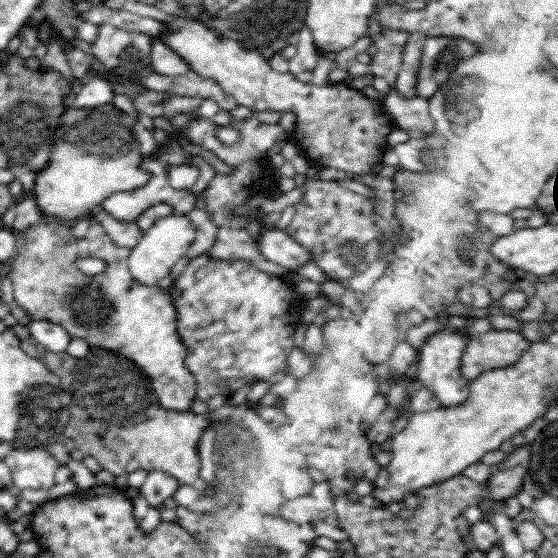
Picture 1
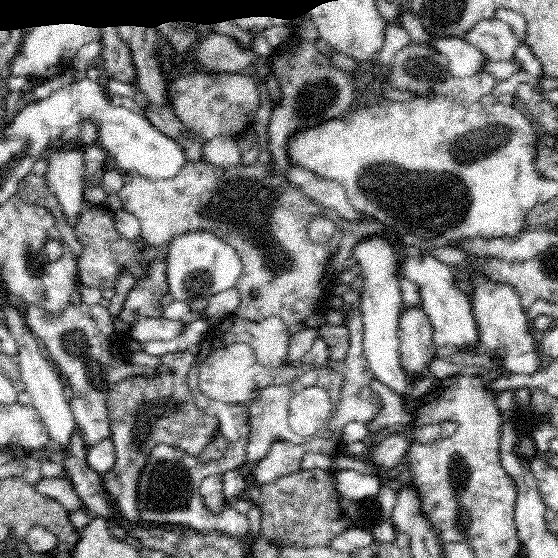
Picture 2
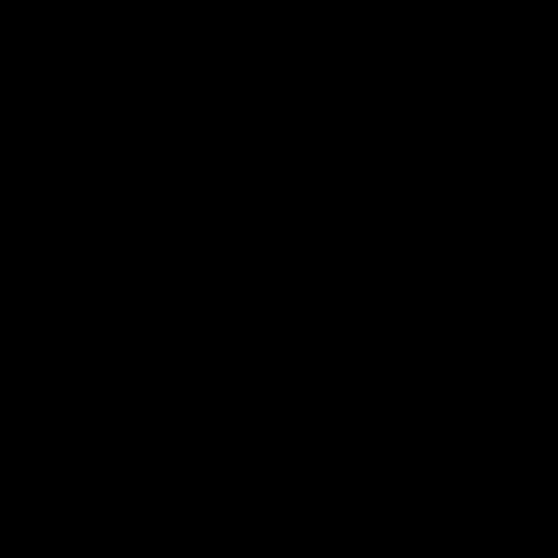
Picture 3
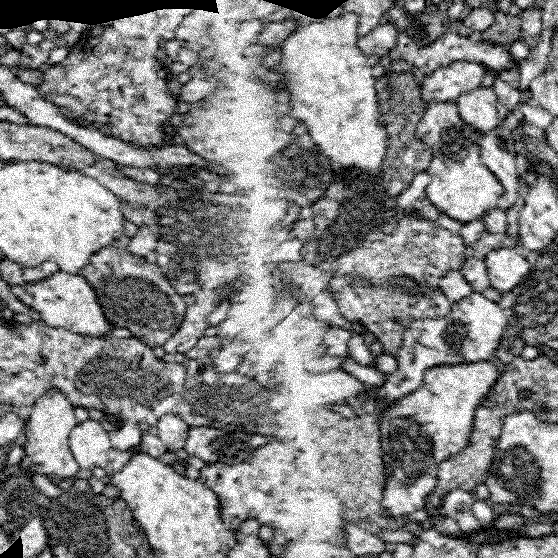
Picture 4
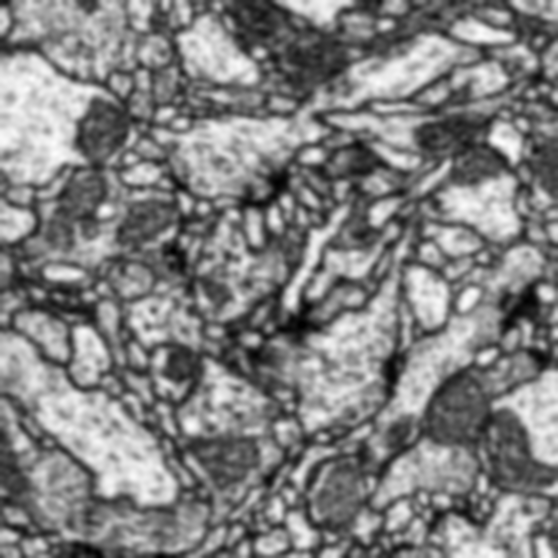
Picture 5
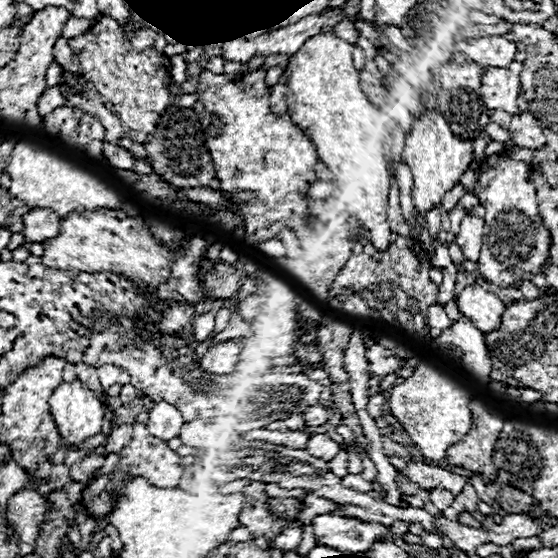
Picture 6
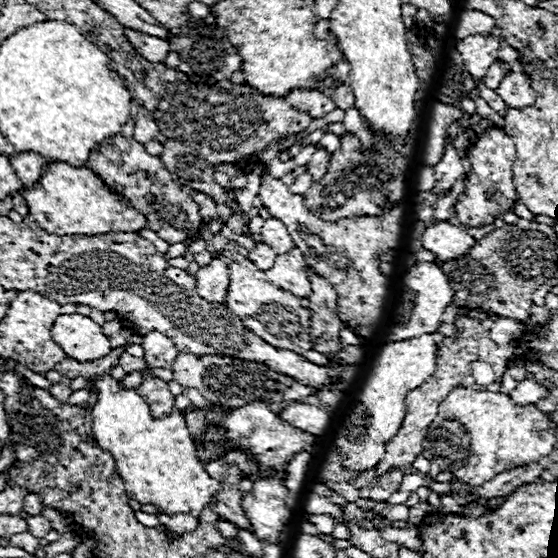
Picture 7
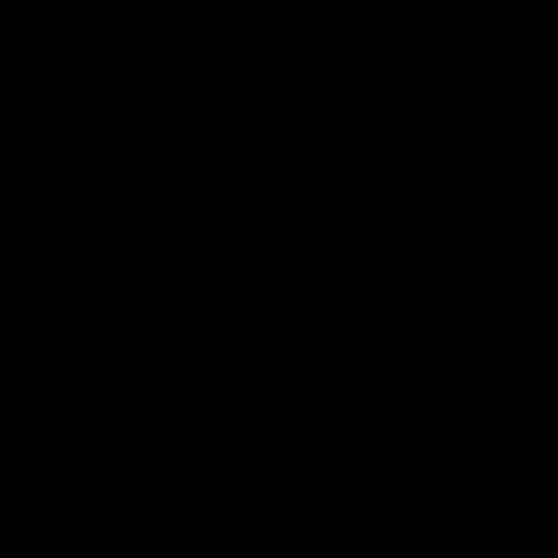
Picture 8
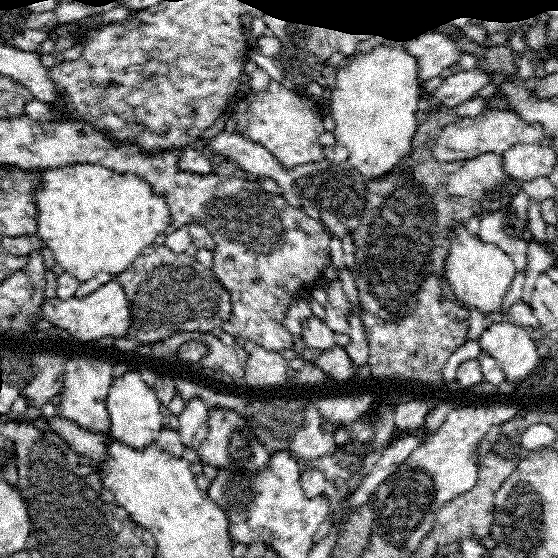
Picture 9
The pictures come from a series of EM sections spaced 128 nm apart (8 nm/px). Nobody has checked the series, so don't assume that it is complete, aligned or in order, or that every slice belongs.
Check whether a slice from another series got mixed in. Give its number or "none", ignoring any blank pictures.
2

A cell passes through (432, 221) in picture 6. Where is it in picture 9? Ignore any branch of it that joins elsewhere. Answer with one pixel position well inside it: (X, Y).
(523, 314)

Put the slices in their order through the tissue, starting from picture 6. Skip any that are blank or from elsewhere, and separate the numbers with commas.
6, 7, 4, 9, 5, 1

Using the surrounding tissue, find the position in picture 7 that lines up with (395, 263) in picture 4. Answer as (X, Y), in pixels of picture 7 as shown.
(384, 243)

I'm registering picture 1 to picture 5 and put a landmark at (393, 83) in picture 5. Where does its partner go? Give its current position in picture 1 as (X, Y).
(197, 53)

